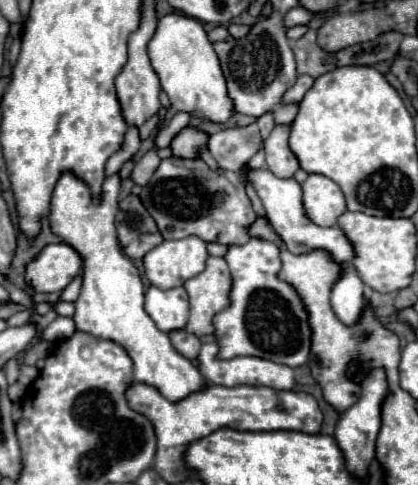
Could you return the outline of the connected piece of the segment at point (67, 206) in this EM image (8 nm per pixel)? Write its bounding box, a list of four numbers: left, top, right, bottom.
[49,171,205,401]

